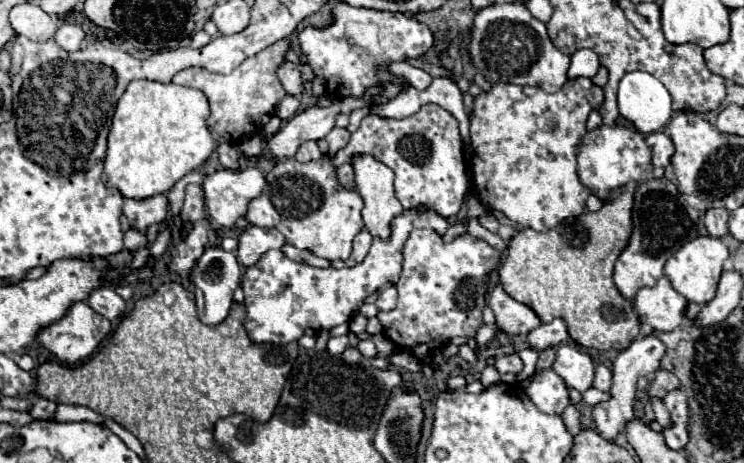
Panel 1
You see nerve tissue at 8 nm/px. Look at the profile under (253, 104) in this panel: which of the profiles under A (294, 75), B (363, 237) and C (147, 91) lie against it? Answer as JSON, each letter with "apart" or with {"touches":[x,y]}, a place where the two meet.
{"A":{"touches":[279,80]},"B":"apart","C":{"touches":[207,101]}}

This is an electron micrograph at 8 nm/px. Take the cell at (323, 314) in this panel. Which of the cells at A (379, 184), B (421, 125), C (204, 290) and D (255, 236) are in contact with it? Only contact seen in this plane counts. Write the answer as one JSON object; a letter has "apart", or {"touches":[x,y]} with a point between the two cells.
{"A":{"touches":[389,228]},"B":{"touches":[429,207]},"C":{"touches":[241,277]},"D":{"touches":[261,257]}}

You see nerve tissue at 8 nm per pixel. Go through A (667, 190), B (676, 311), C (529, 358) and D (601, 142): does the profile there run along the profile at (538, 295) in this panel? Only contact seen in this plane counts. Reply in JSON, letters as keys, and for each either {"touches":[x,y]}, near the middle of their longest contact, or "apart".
{"A":{"touches":[622,252]},"B":{"touches":[635,311]},"C":"apart","D":{"touches":[612,195]}}

